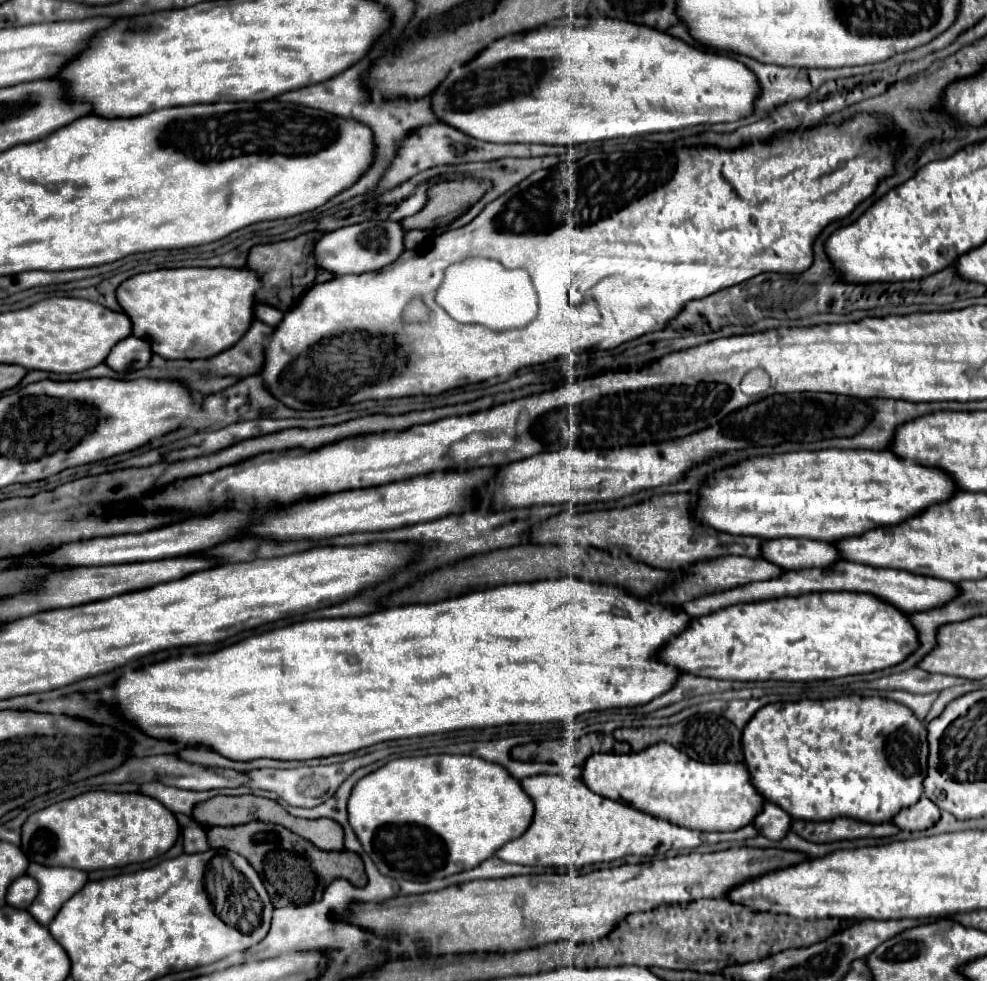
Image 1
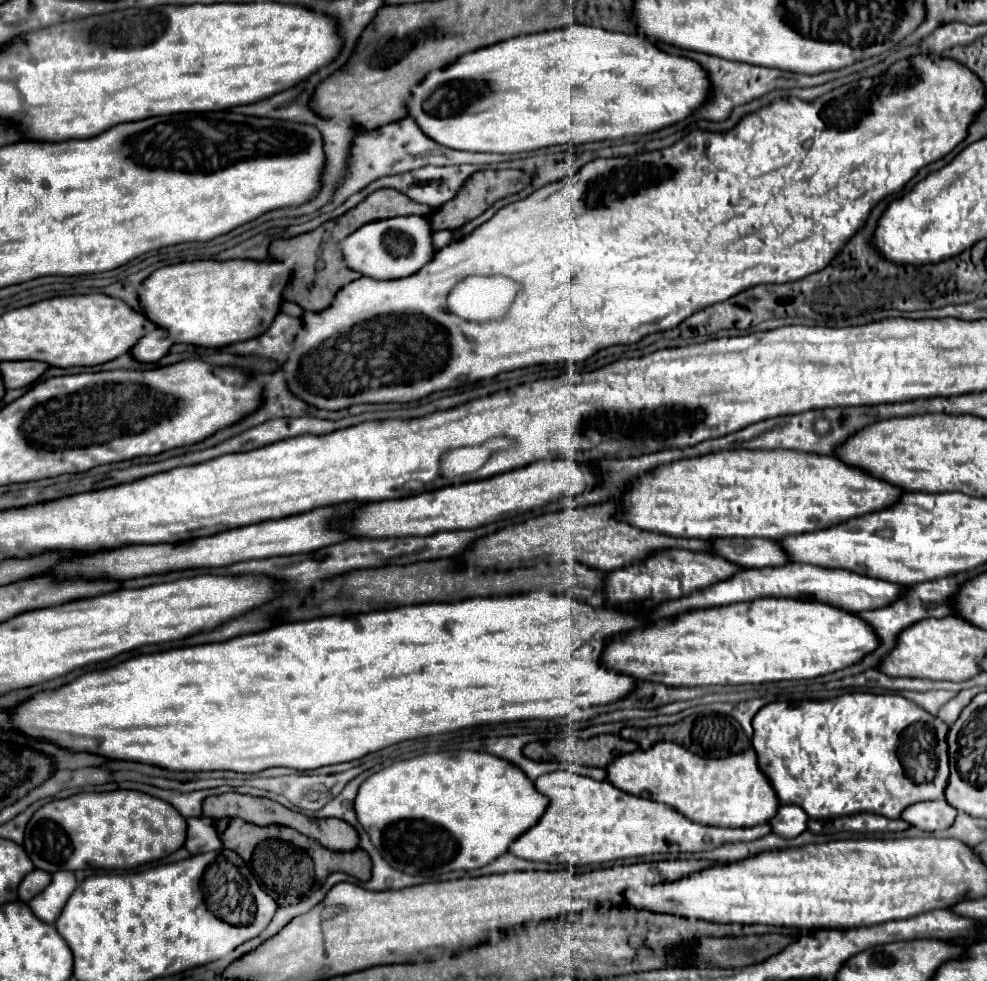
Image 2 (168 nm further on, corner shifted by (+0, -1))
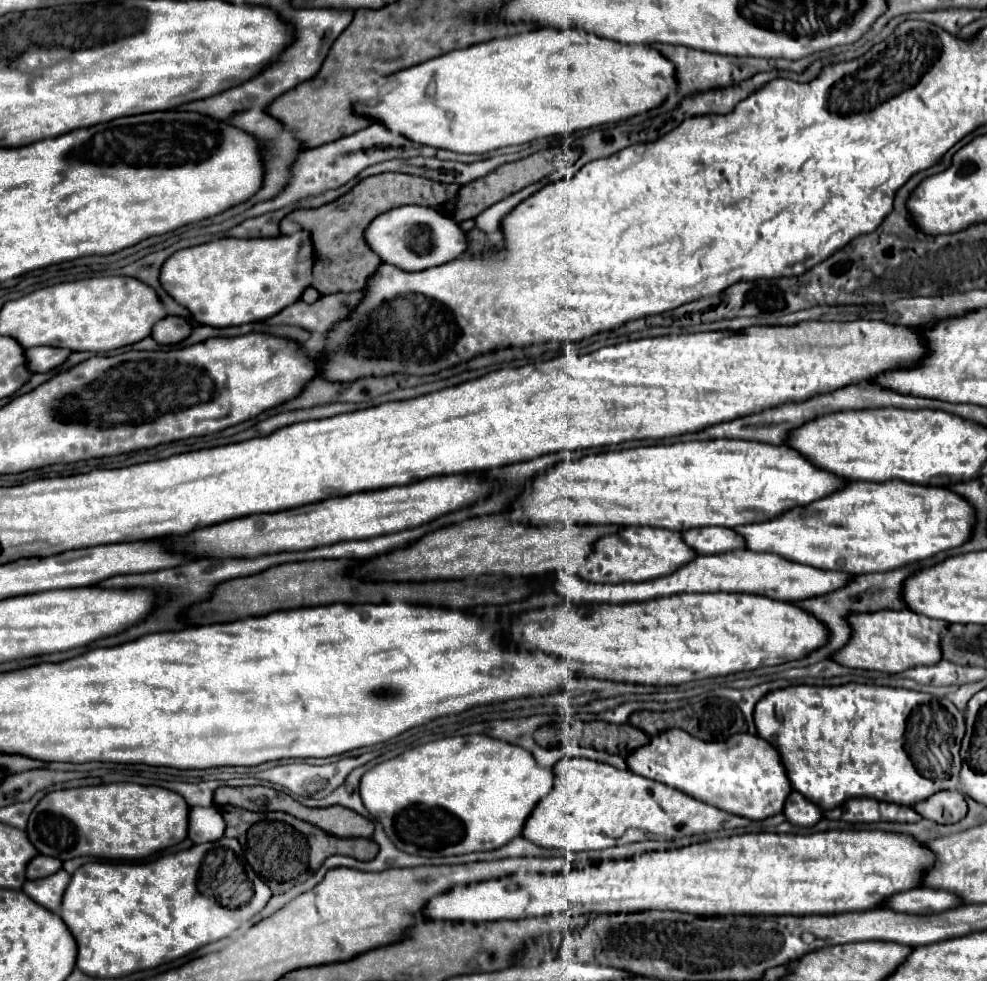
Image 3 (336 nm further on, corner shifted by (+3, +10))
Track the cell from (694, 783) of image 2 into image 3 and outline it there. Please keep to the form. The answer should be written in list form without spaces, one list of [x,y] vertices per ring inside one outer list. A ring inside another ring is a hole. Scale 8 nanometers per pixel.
[[[669,730],[653,736],[645,748],[631,752],[625,762],[639,776],[669,784],[671,788],[689,792],[689,796],[697,796],[697,800],[745,818],[749,818],[749,812],[779,814],[791,792],[779,752],[767,740],[753,734],[735,734],[727,742],[703,742],[685,730]]]

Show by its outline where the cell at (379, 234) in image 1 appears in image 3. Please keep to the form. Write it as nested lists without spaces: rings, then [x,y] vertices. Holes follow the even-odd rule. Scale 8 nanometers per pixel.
[[[401,206],[383,212],[365,228],[365,242],[383,262],[409,272],[445,264],[465,252],[465,234],[457,222],[425,206]]]

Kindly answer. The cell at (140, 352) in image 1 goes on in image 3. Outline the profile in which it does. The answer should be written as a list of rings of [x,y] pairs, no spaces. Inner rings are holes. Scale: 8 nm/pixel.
[[[167,316],[165,320],[159,320],[153,326],[151,338],[159,344],[177,344],[177,342],[185,340],[189,334],[191,334],[189,320],[185,320],[181,316]]]

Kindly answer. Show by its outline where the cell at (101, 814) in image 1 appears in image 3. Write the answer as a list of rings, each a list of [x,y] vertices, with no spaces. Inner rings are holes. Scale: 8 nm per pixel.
[[[131,782],[49,792],[31,812],[27,836],[39,854],[59,860],[75,856],[143,858],[179,844],[187,836],[189,806],[171,790]]]

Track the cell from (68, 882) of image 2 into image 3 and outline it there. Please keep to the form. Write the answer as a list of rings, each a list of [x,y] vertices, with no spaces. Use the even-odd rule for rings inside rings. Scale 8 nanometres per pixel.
[[[59,870],[53,876],[47,876],[41,880],[27,880],[23,884],[23,892],[29,898],[33,898],[37,904],[41,904],[43,908],[47,908],[51,912],[59,912],[61,898],[63,898],[63,892],[65,892],[69,880],[71,880],[71,876],[65,870]]]

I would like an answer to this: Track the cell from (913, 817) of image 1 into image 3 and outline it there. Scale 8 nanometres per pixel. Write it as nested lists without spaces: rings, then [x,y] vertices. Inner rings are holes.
[[[935,792],[929,800],[921,800],[913,806],[923,818],[937,824],[959,822],[967,814],[967,802],[961,792]]]

